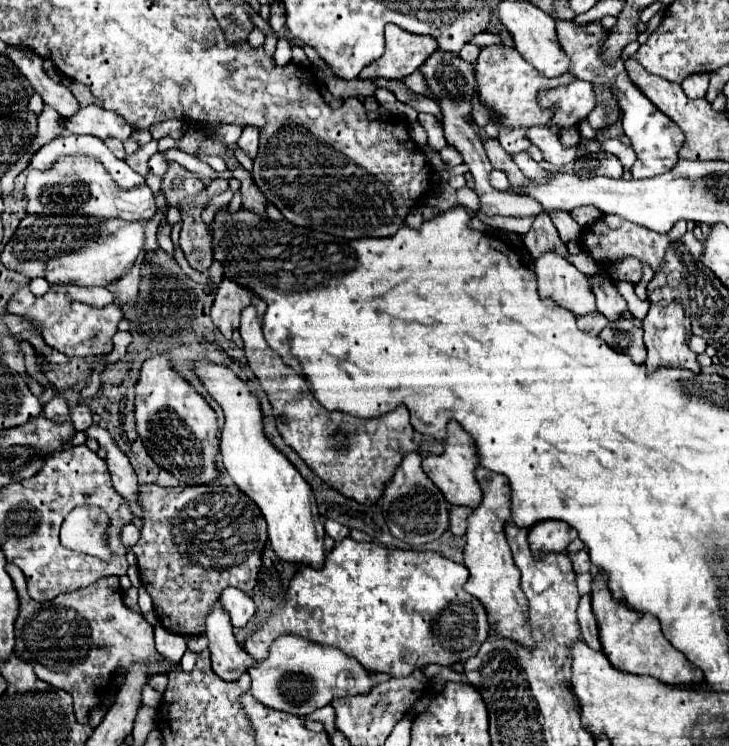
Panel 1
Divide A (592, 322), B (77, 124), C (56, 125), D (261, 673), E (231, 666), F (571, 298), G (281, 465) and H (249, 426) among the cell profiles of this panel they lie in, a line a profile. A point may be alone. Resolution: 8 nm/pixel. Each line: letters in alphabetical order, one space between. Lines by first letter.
A
B
C
D
E
F
G H

